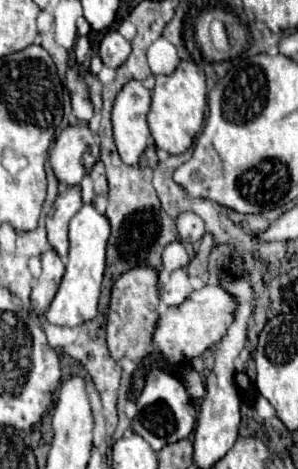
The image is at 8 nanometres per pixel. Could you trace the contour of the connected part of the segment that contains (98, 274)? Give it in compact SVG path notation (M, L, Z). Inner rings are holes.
M85 203L81 211L71 219L69 223L69 257L65 261L65 273L63 281L59 285L59 291L45 313L45 319L55 325L65 327L77 327L87 321L91 321L97 315L97 301L99 301L99 289L103 281L103 269L105 269L105 247L111 235L109 221L105 215L101 215L93 203Z

